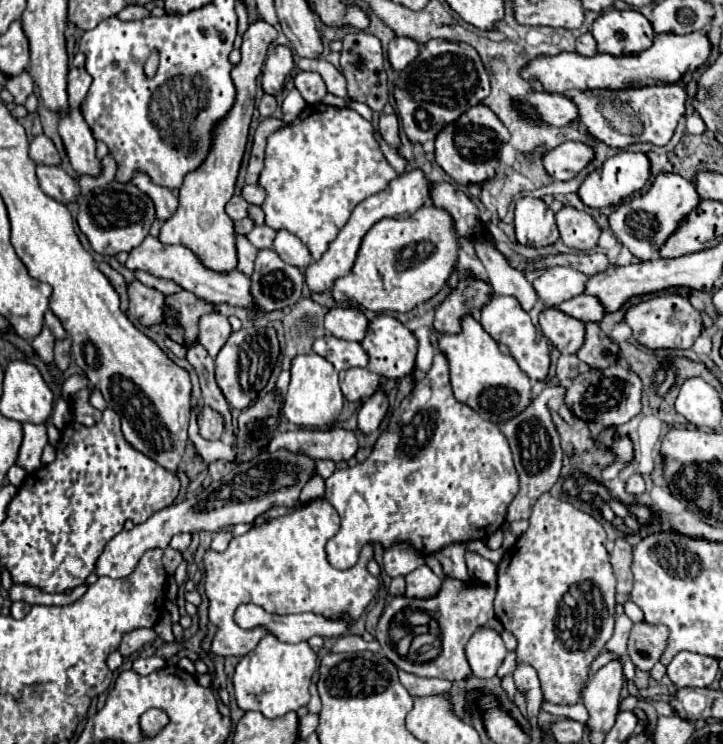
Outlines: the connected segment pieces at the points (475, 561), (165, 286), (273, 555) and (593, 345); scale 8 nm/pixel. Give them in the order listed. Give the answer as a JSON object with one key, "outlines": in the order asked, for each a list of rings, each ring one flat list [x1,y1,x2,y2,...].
{"outlines":[[[472,553,466,557,466,563,468,563,468,571,474,579,482,581,484,585,488,587,496,587,496,563,484,559,482,555,478,553]],[[136,271,134,275,136,275,136,279,138,279,140,283,144,283,146,287,152,287,152,289,156,289,156,291,164,293,164,295,178,295,178,293,182,291,182,287,180,287,180,285,176,285,174,281,158,279,158,277,152,277,150,273,144,273,144,271]],[[316,499,306,505,302,505,296,513,274,519,258,529,250,529,248,533,240,537,232,537,228,549,224,553,214,553,206,551,204,555,204,567,206,567,206,595,210,599,210,621,218,627,214,639,212,639,212,653,223,658,228,656,240,656,250,653,258,641,264,637,264,631,246,631,236,625,234,621,234,611,238,605,244,603,254,603,266,609,268,613,278,613,278,615,288,615,288,613,314,613,322,615,326,619,342,619,348,617,350,625,360,619,368,603,376,597,380,589,380,581,372,577,366,569,368,561,374,559,372,545,366,545,360,553,358,563,352,569,336,569,328,563,326,559,326,543,336,535,340,529,340,515,336,509,326,501,326,499]],[[586,323,586,339,580,351,576,353,580,361,588,363,594,369,606,369,616,363,618,345,600,329,598,323]]]}

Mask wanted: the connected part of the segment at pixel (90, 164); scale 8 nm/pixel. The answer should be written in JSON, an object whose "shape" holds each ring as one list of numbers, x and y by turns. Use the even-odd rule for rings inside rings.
{"shape":[[80,109,62,111,58,121,58,133,64,141,68,159,78,175,98,175,100,161,96,159,96,141,86,125]]}

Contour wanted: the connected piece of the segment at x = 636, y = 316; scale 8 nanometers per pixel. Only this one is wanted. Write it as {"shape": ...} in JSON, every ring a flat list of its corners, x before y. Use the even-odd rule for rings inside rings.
{"shape":[[656,295,626,311,624,321,632,327,634,339,648,349,690,349,702,331,702,317,682,295]]}

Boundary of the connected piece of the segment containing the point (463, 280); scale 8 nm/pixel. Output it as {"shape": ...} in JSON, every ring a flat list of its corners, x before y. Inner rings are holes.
{"shape":[[458,275,456,287,452,287,450,295,434,309,432,327,436,333,460,333,460,321,474,311,482,311,492,297,492,285,486,279]]}

